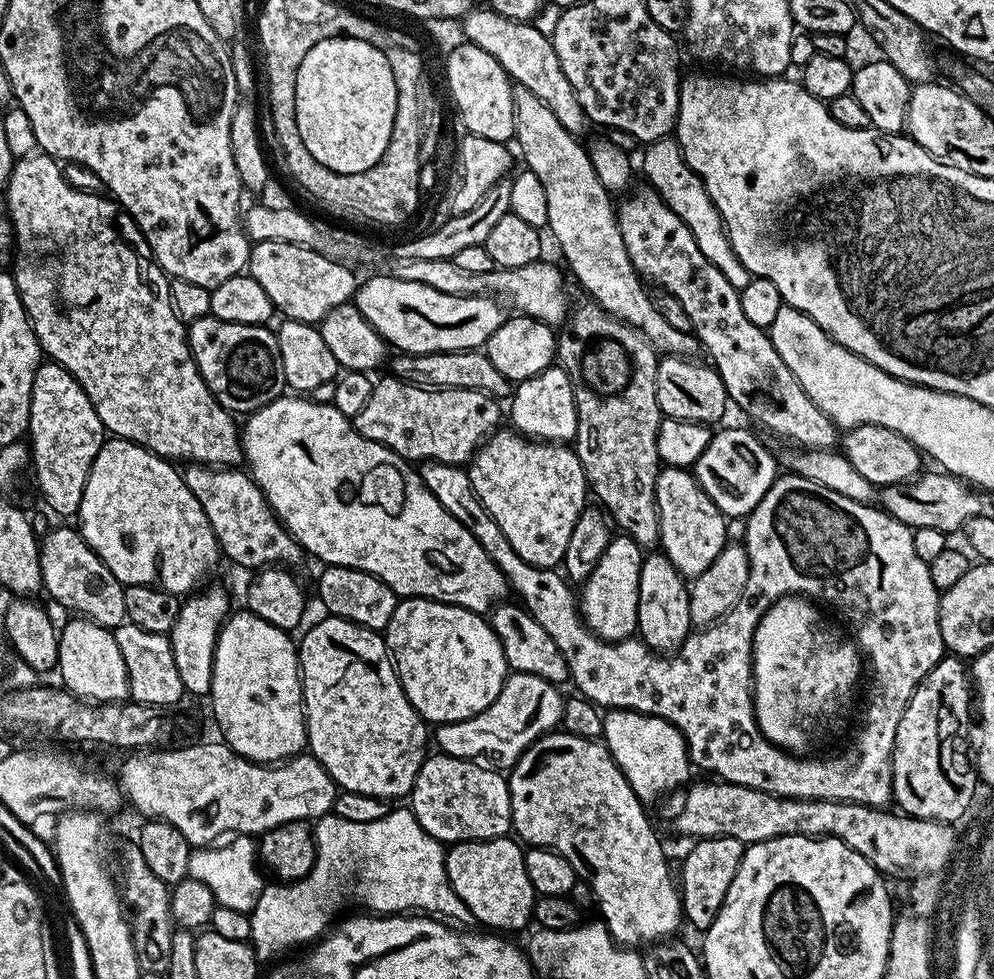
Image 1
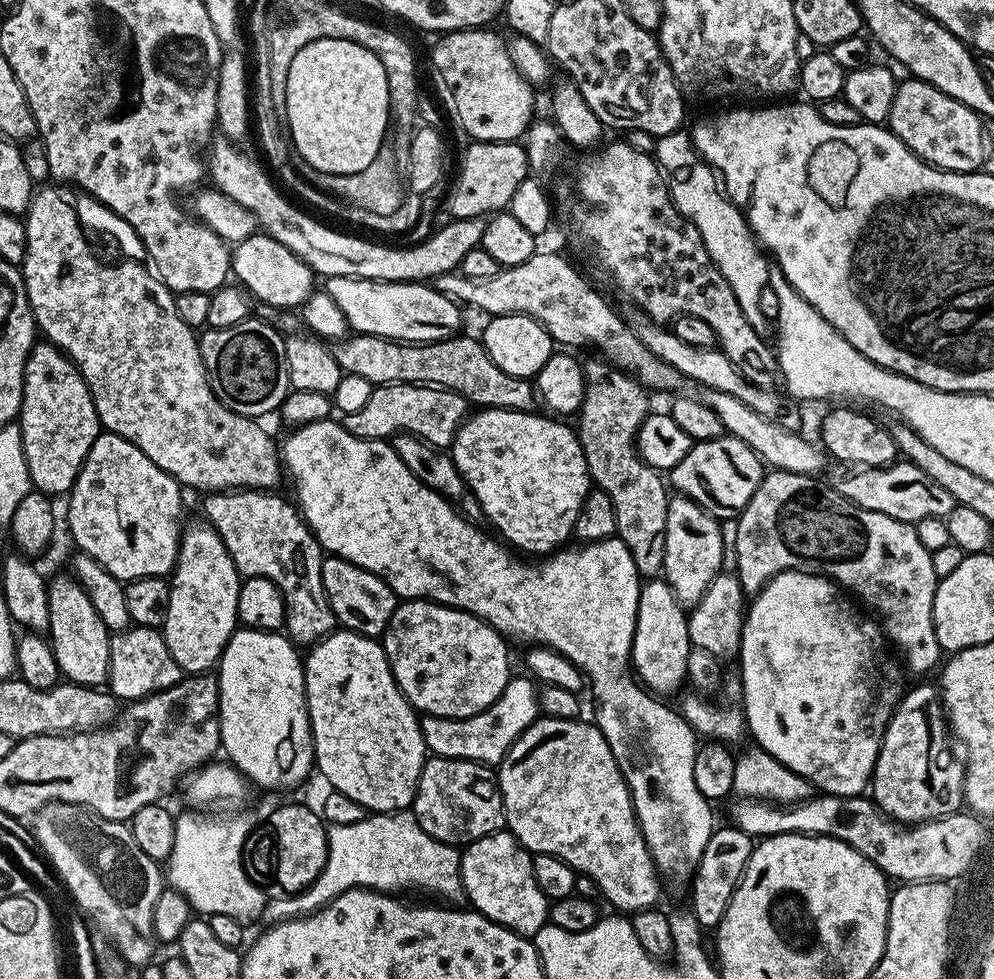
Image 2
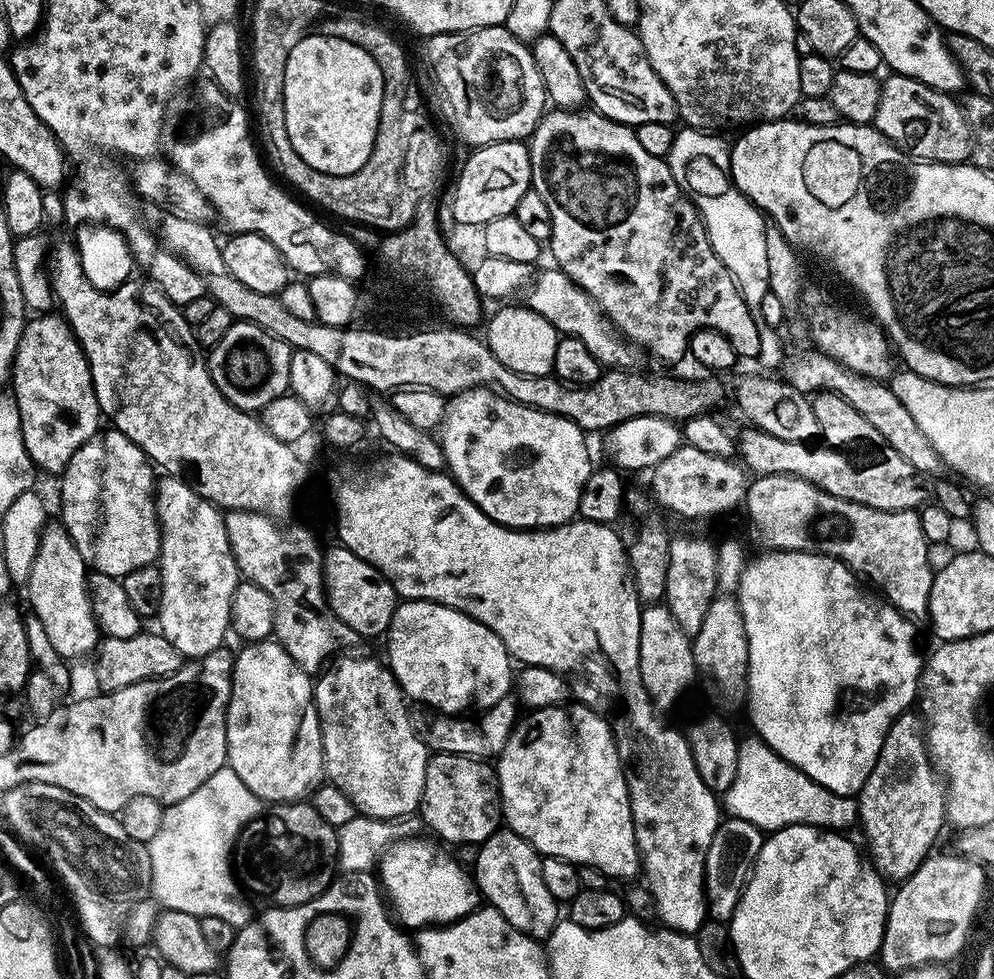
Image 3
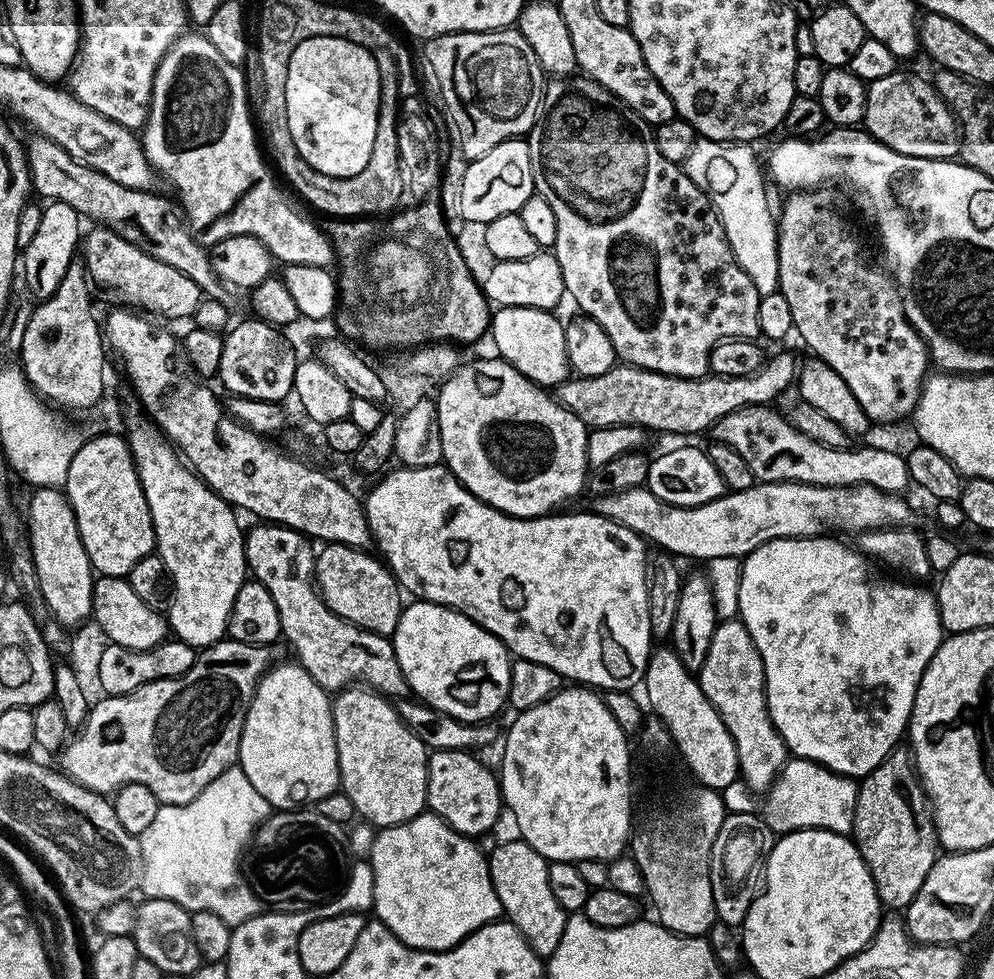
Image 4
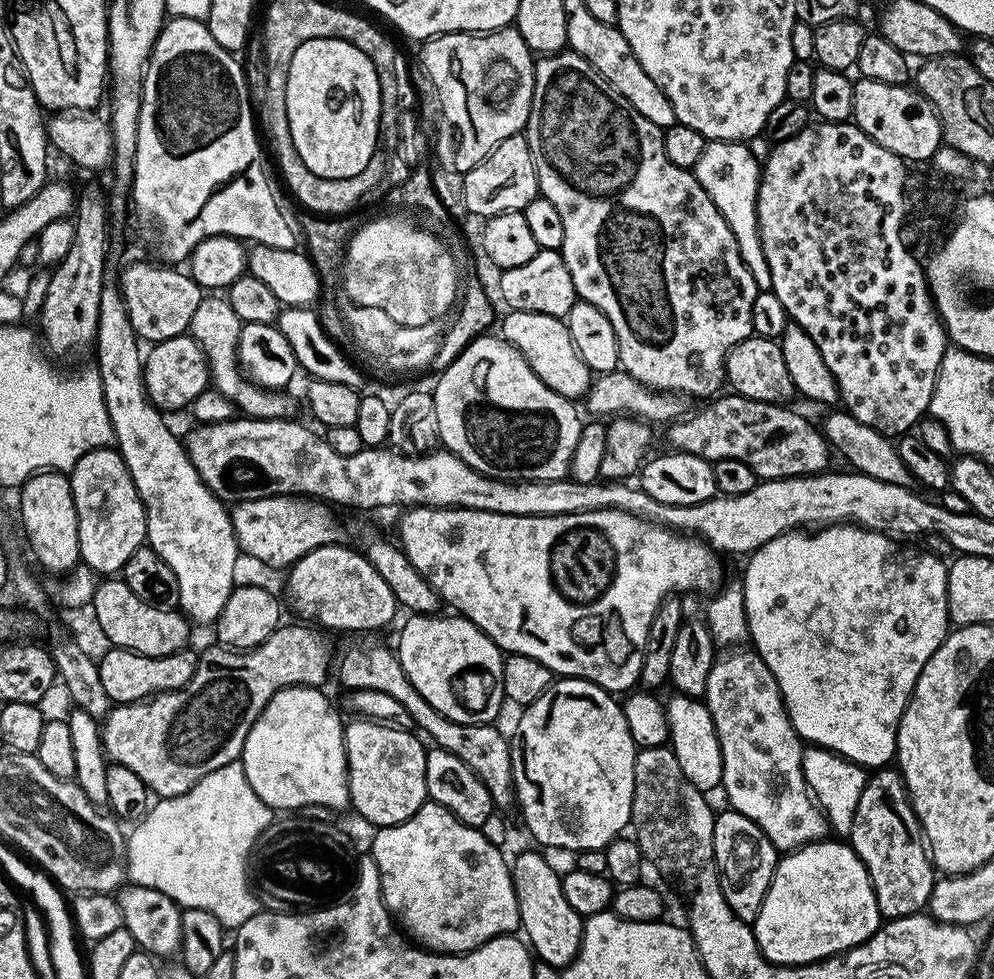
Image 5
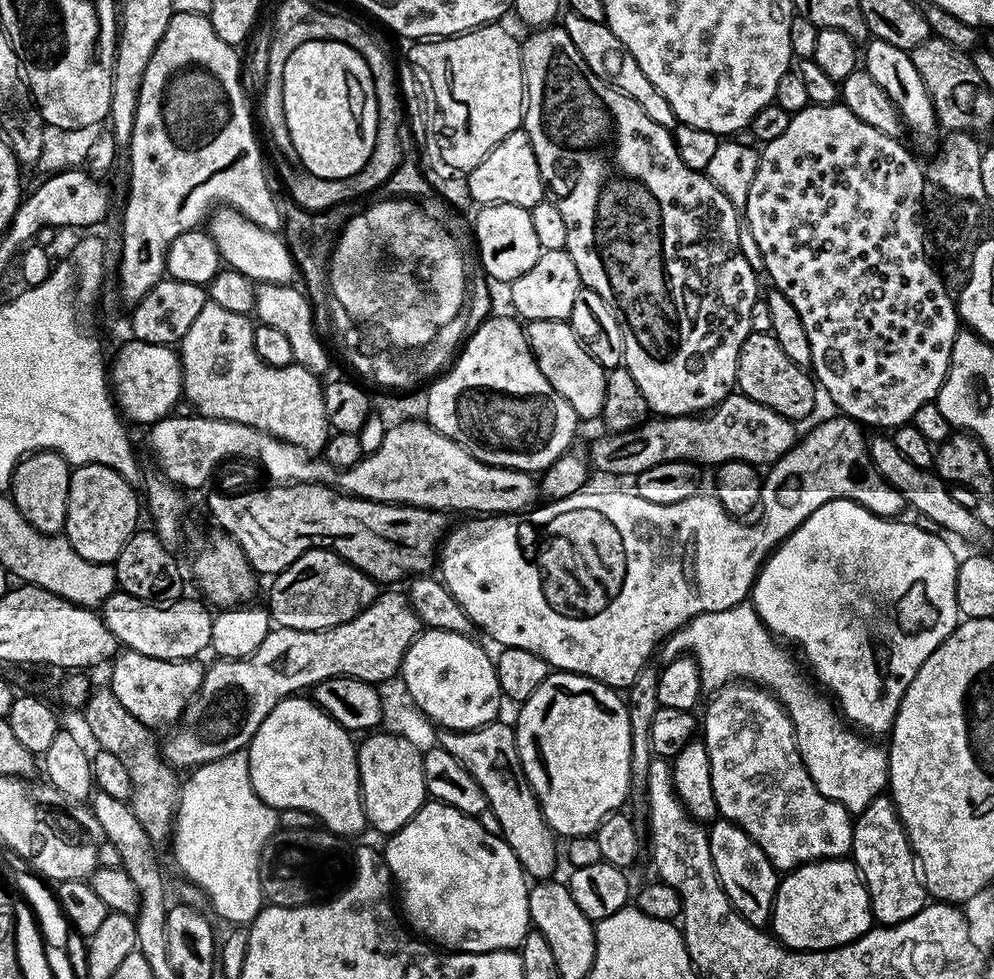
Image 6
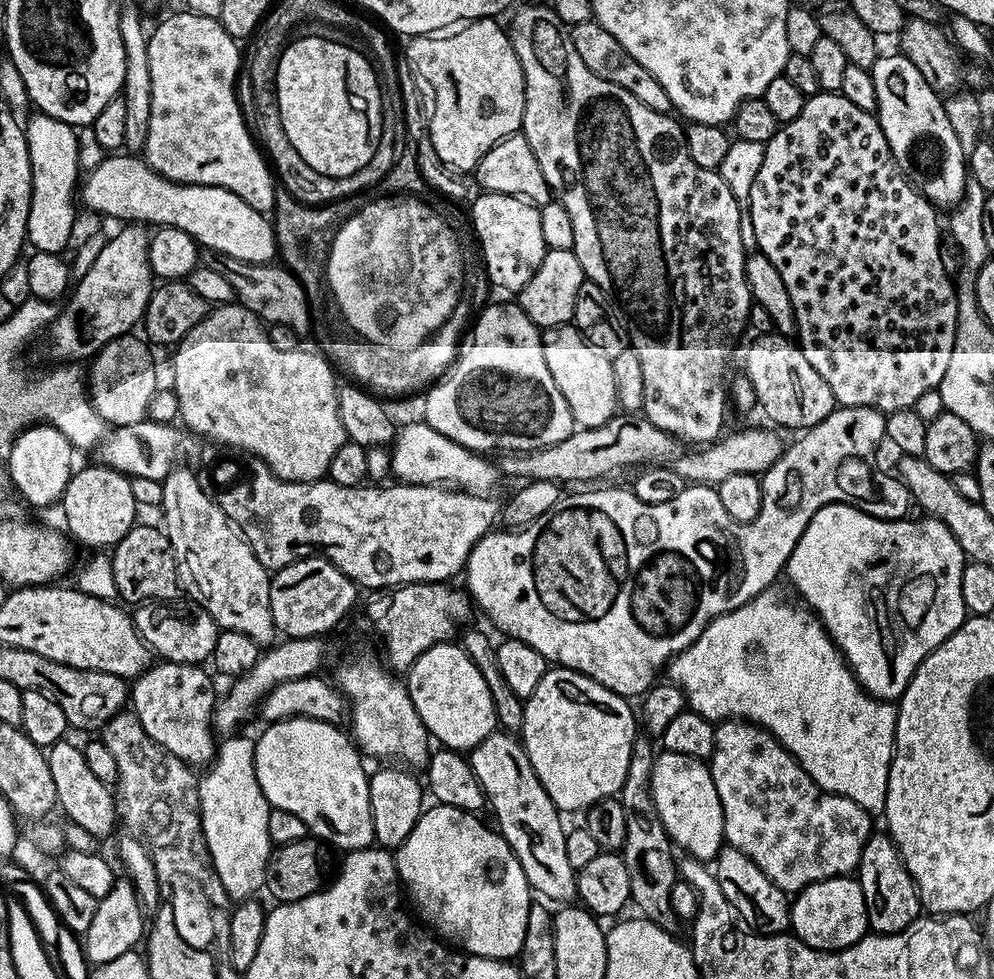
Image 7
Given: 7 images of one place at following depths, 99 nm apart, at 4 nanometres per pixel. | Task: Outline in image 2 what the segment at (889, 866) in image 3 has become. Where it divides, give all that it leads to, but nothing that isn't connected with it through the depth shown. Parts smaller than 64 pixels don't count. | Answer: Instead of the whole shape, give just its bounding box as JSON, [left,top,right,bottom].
[870,683,965,826]

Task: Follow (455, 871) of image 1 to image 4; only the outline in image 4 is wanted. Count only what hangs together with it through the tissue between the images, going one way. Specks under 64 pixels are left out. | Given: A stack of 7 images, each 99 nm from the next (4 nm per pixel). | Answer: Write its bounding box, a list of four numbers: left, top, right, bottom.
[488,838,569,958]

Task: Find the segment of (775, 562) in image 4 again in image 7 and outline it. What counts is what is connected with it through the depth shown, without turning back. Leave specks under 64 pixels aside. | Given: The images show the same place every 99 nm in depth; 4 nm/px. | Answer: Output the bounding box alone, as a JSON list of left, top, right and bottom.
[786,504,966,702]

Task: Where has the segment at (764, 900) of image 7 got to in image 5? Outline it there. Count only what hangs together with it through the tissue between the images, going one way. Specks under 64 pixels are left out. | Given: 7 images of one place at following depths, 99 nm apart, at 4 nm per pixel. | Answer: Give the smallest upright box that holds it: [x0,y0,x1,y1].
[714,810,778,922]

